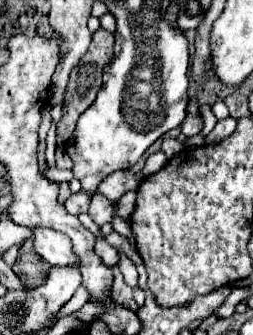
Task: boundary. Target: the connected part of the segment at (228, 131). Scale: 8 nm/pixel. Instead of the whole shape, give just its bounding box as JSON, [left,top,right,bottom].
[206,118,236,144]

